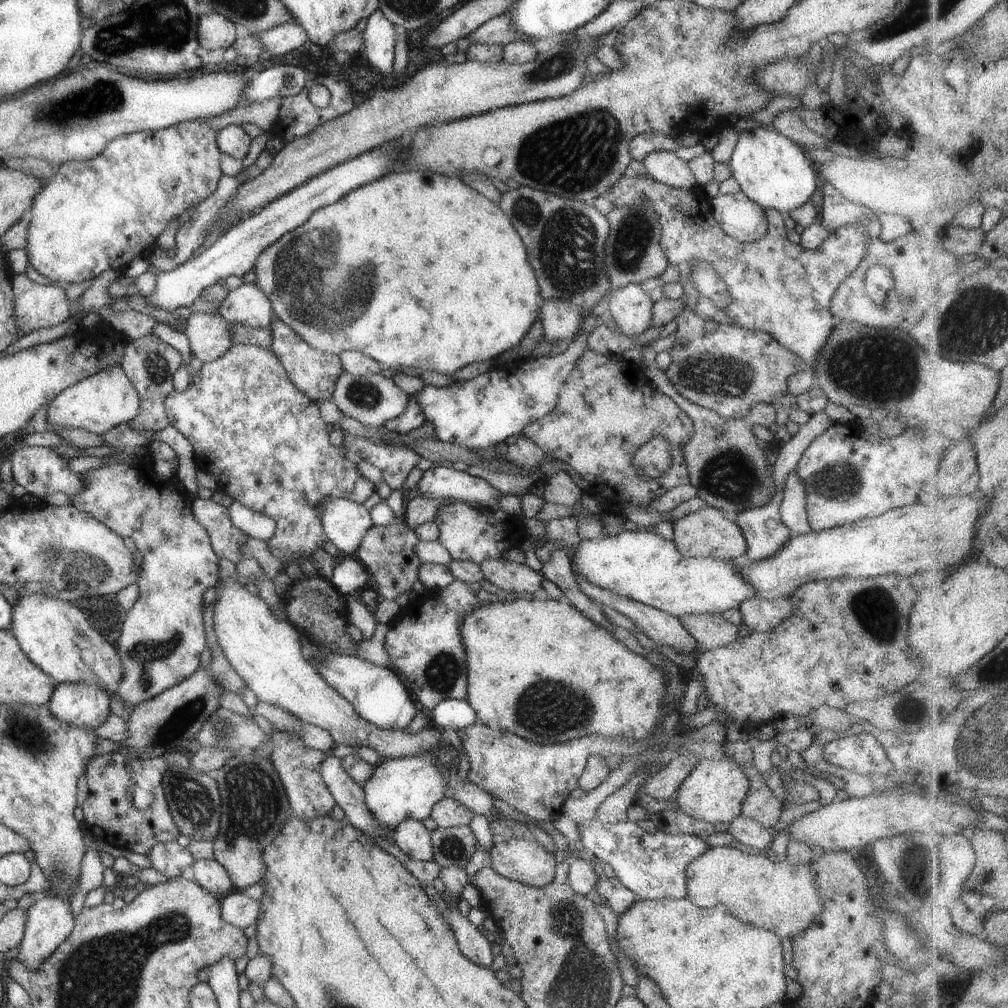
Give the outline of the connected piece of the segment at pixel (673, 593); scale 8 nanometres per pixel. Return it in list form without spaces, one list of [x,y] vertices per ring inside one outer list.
[[[630,526],[616,535],[580,540],[574,557],[570,559],[570,567],[571,570],[575,569],[577,576],[583,576],[587,584],[595,584],[607,592],[646,604],[674,617],[721,614],[729,608],[737,609],[742,600],[755,595],[751,584],[739,576],[734,563],[709,557],[680,557],[670,540]]]

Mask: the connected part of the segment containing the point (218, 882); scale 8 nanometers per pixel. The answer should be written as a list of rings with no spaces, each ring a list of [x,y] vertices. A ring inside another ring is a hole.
[[[215,859],[194,860],[190,866],[195,884],[218,898],[224,897],[233,887],[223,868]]]

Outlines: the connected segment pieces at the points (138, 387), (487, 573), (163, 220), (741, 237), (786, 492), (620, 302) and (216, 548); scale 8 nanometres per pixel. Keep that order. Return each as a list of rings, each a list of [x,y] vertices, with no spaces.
[[[145,335],[138,339],[128,340],[125,343],[125,350],[119,365],[139,396],[137,414],[128,422],[131,428],[135,428],[137,432],[149,430],[149,432],[155,433],[167,426],[168,420],[165,416],[164,400],[173,390],[171,377],[181,364],[179,352],[175,348],[171,348],[169,344],[161,342],[155,336]]]
[[[502,557],[497,559],[487,558],[479,564],[479,570],[483,579],[488,580],[497,588],[509,592],[529,592],[541,588],[543,575],[540,571],[535,572],[525,563],[507,561]]]
[[[202,121],[179,122],[172,124],[164,129],[156,131],[137,131],[131,134],[118,136],[110,140],[95,158],[82,161],[65,161],[60,164],[57,172],[44,185],[34,200],[33,206],[28,212],[29,226],[27,226],[27,238],[25,240],[24,251],[27,261],[31,264],[31,268],[59,284],[69,284],[71,282],[79,283],[82,280],[89,280],[108,269],[119,268],[121,264],[127,263],[135,256],[147,255],[156,248],[156,240],[159,234],[167,228],[167,224],[171,224],[171,220],[175,220],[184,210],[195,206],[205,200],[217,186],[218,178],[222,175],[219,168],[219,153],[216,143],[216,132],[212,131],[207,124]]]
[[[743,192],[717,194],[708,199],[711,216],[721,231],[740,243],[751,243],[765,233],[763,209]]]
[[[795,472],[787,474],[778,509],[781,523],[789,529],[792,537],[812,531],[807,524],[806,498],[805,486],[795,476]]]
[[[627,284],[609,294],[608,321],[624,335],[637,335],[649,327],[653,303],[638,284]]]
[[[191,499],[191,512],[195,520],[207,532],[213,552],[218,558],[226,558],[233,564],[244,558],[241,546],[245,534],[231,524],[227,508],[211,499]]]

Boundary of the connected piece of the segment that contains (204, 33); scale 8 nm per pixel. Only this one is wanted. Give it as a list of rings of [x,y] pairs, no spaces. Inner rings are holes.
[[[203,11],[197,22],[197,44],[205,50],[229,48],[235,38],[235,25],[220,14]]]

